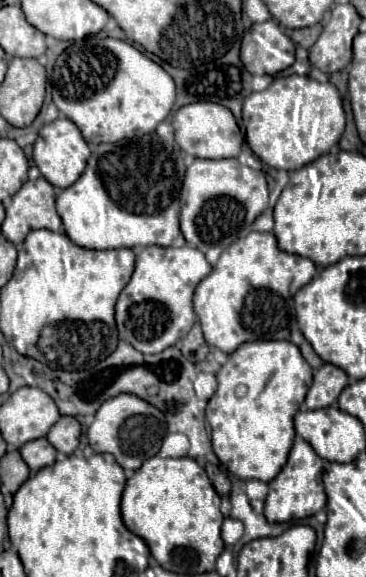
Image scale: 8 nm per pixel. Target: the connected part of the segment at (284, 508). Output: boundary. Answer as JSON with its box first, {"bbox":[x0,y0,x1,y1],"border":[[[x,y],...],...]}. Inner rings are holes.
{"bbox":[264,437,326,523],"border":[[[296,437],[288,463],[276,475],[276,479],[272,479],[268,485],[270,485],[270,491],[268,491],[266,509],[264,509],[268,523],[304,519],[304,517],[316,515],[320,509],[326,507],[326,493],[322,483],[322,459],[314,453],[314,449],[302,437]]]}

